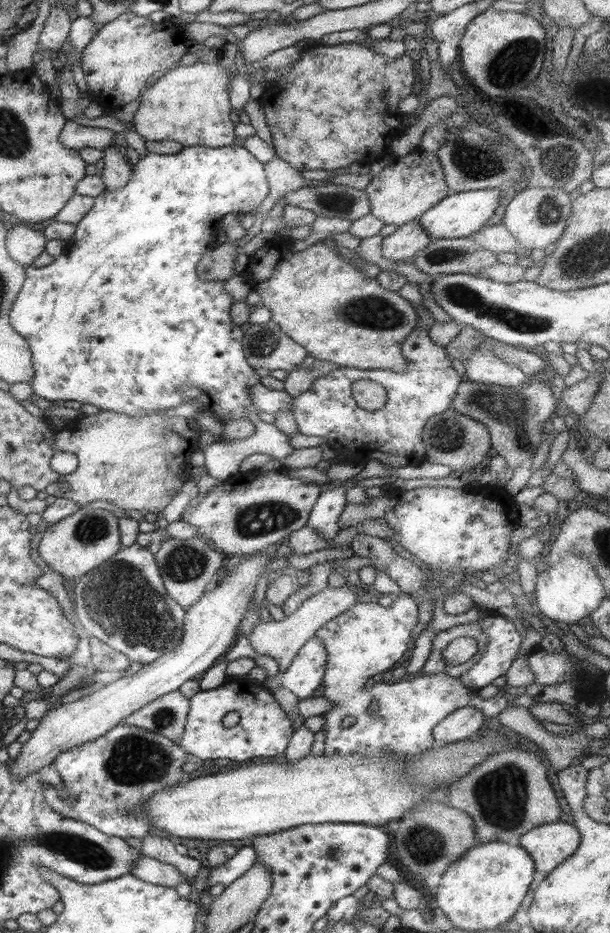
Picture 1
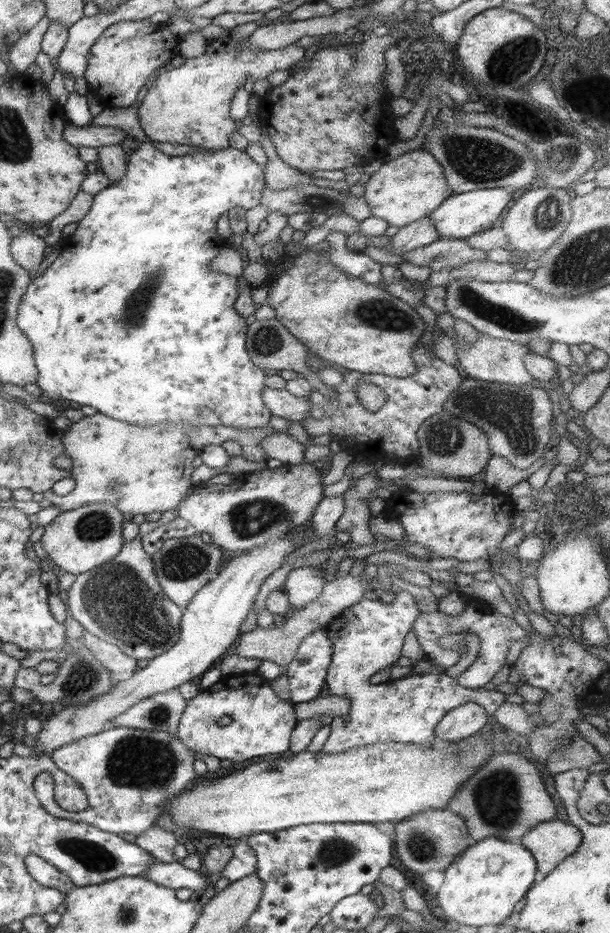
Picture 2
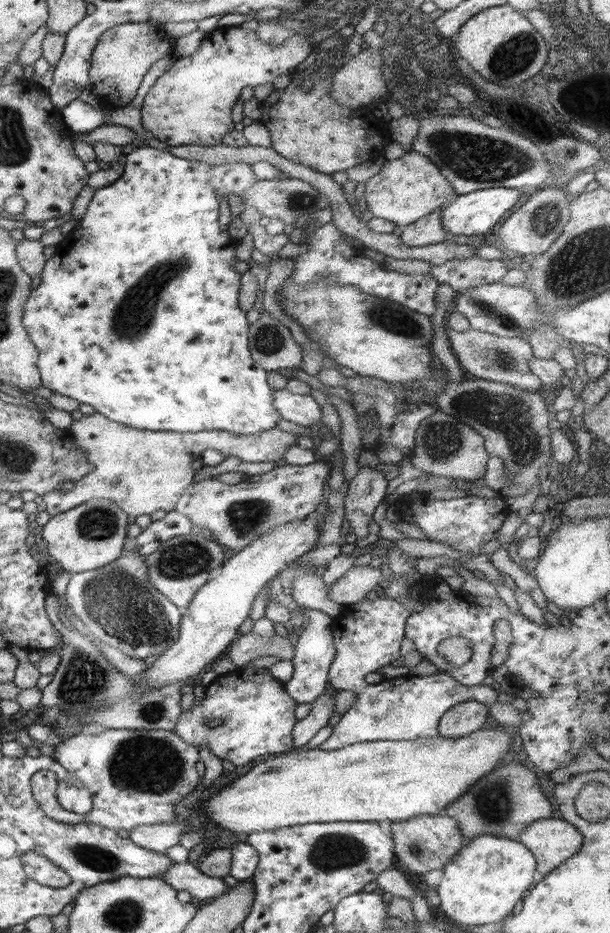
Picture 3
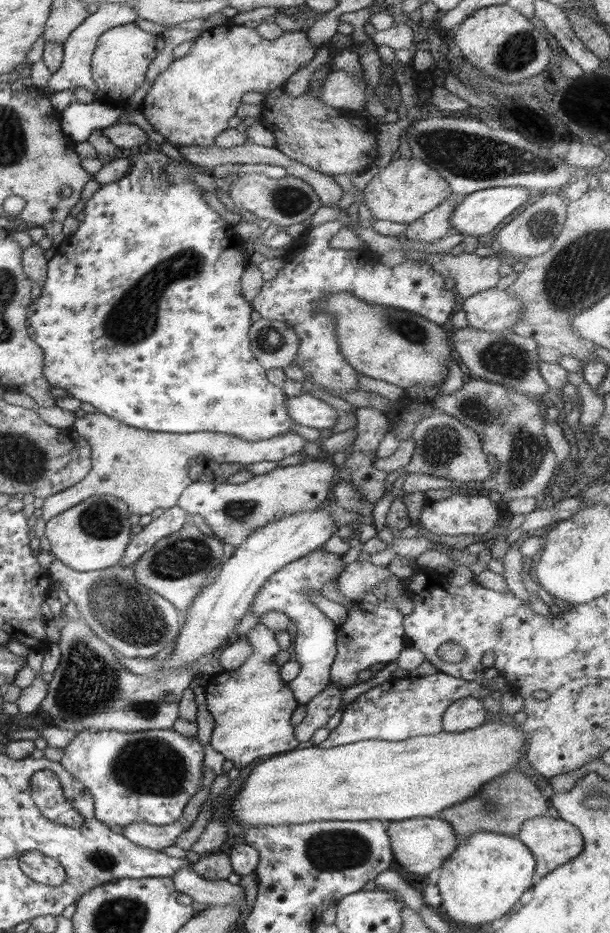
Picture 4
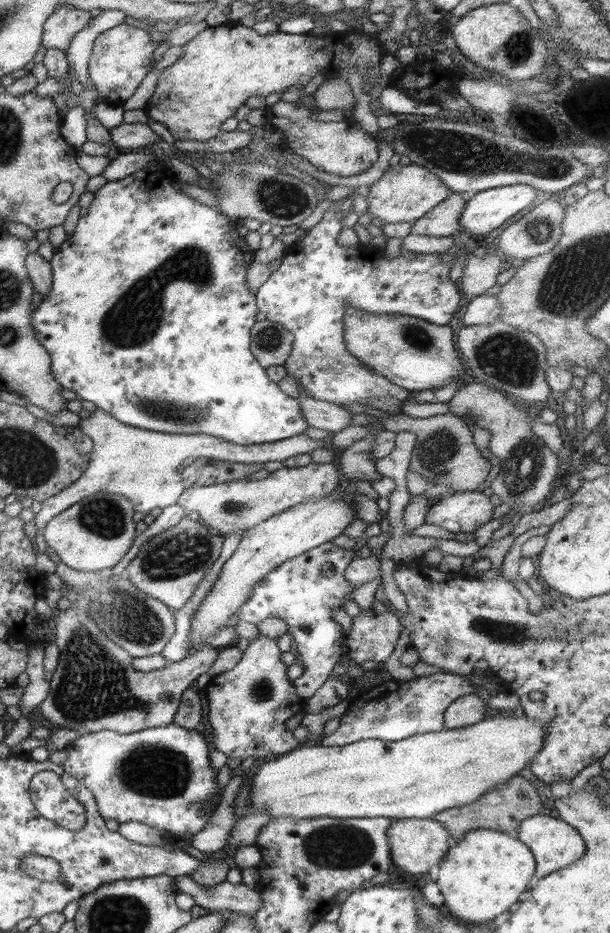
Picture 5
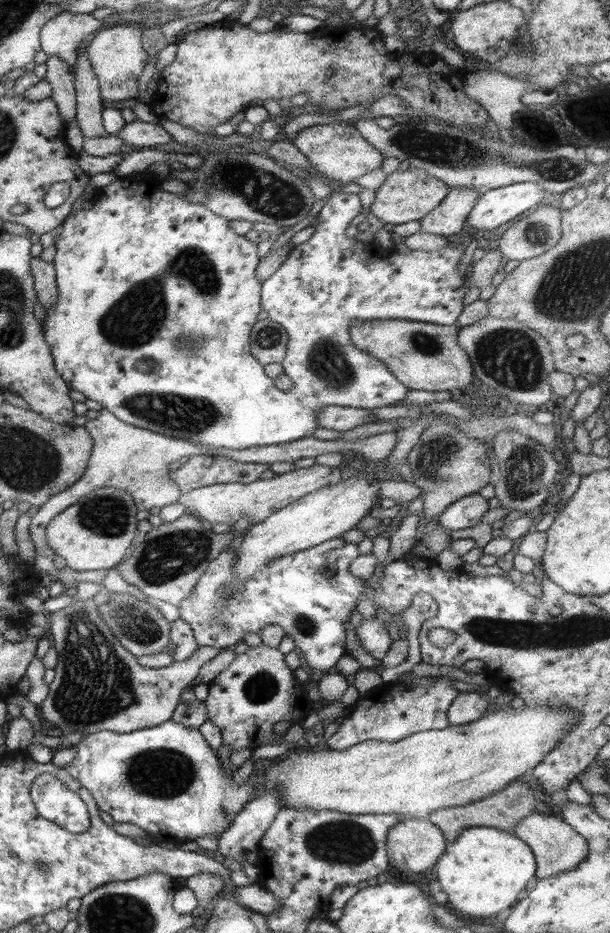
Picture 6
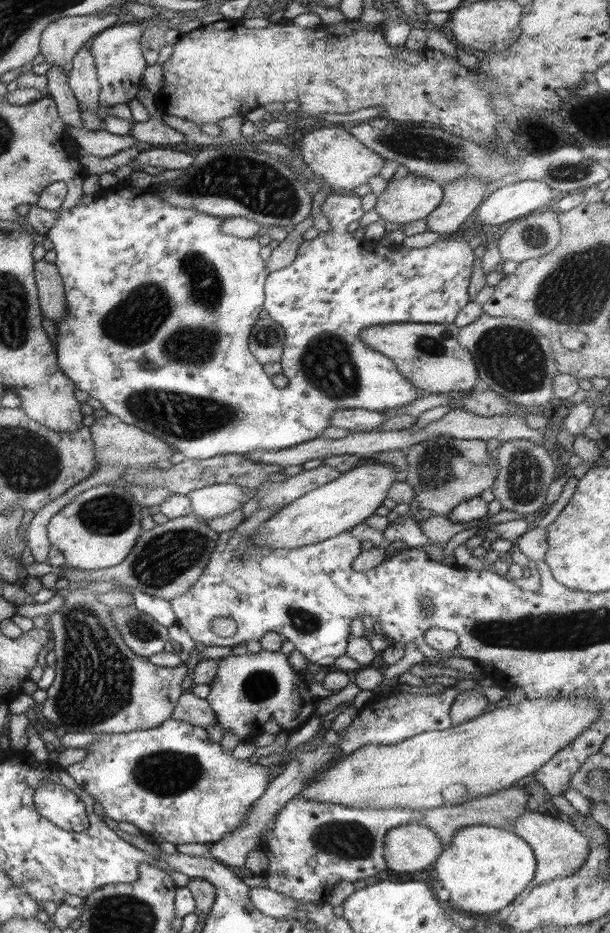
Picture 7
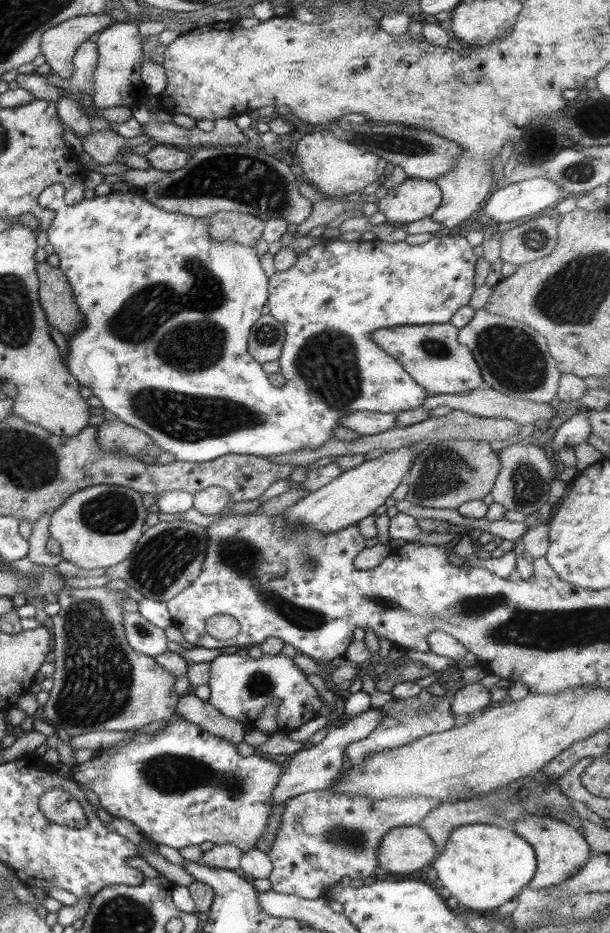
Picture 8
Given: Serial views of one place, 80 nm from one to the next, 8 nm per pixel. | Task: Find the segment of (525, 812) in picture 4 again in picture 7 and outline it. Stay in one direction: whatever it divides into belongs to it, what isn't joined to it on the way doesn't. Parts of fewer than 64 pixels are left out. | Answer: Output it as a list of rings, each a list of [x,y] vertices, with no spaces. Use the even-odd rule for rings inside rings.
[[[513,784],[506,789],[491,793],[489,796],[480,796],[463,804],[425,810],[422,812],[419,823],[421,826],[429,827],[439,837],[442,846],[445,846],[452,839],[452,836],[455,836],[455,833],[464,827],[490,825],[499,829],[510,829],[515,819],[529,809],[525,808],[529,802],[531,802],[530,798],[527,800],[521,787],[516,787]]]

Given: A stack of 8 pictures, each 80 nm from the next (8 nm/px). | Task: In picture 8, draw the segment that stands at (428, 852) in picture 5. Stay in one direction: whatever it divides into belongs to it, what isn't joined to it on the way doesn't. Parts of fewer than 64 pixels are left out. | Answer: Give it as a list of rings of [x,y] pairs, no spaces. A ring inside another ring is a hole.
[[[418,826],[395,827],[388,830],[380,840],[380,845],[376,850],[376,859],[379,870],[389,870],[389,872],[397,872],[397,874],[407,874],[407,872],[415,872],[419,868],[427,868],[435,856],[435,845],[431,837]]]

